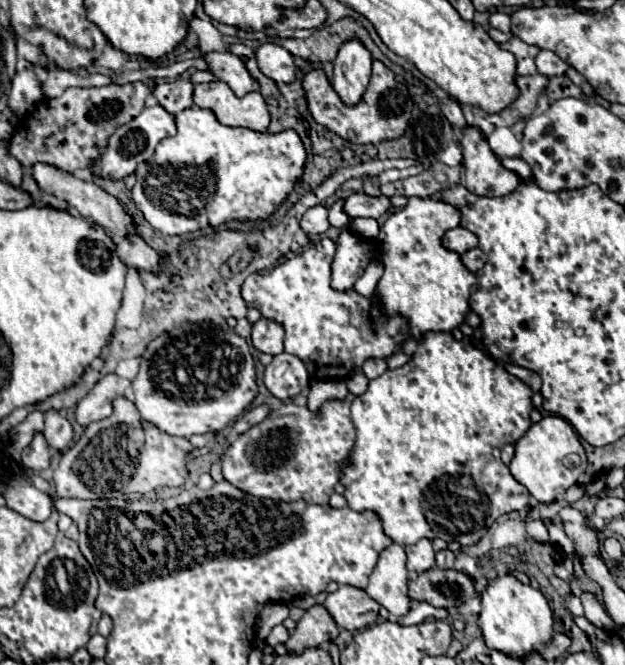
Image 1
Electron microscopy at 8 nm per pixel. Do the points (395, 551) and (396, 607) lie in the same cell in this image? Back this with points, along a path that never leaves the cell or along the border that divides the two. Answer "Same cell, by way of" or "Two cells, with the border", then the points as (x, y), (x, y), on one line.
Same cell, by way of (395, 579)

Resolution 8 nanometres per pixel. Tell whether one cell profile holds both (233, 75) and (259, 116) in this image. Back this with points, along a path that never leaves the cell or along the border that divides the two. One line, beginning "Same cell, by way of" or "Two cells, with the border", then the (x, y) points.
Two cells, with the border (218, 79), (228, 84), (239, 98), (260, 91)

